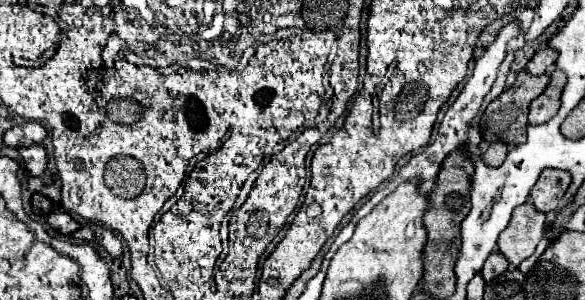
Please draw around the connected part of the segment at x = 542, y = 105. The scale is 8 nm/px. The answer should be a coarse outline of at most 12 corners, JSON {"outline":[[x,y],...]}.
{"outline":[[553,70],[545,92],[531,102],[529,124],[557,114],[565,74]]}

